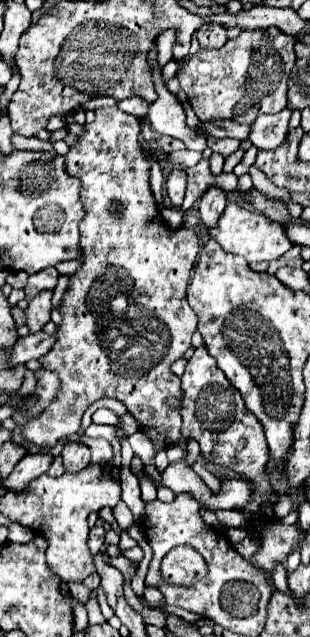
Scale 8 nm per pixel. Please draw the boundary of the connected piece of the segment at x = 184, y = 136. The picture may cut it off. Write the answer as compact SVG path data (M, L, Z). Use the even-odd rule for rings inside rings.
M153 48L149 54L149 64L153 66L153 80L155 80L155 90L159 94L157 102L153 102L149 106L149 122L153 126L155 132L165 134L165 136L173 136L179 138L181 142L185 142L185 146L189 150L197 150L203 152L205 150L205 138L201 134L197 134L195 130L187 128L185 124L185 112L177 100L175 94L171 94L165 86L165 82L161 80L161 70L157 68L157 50Z

